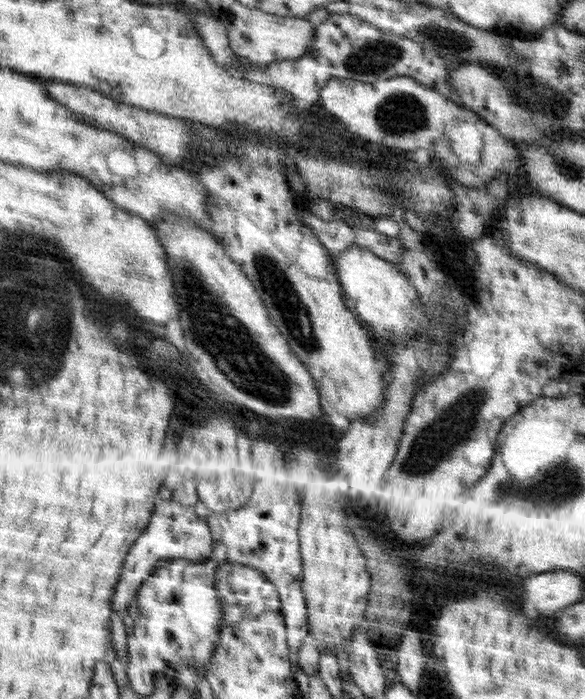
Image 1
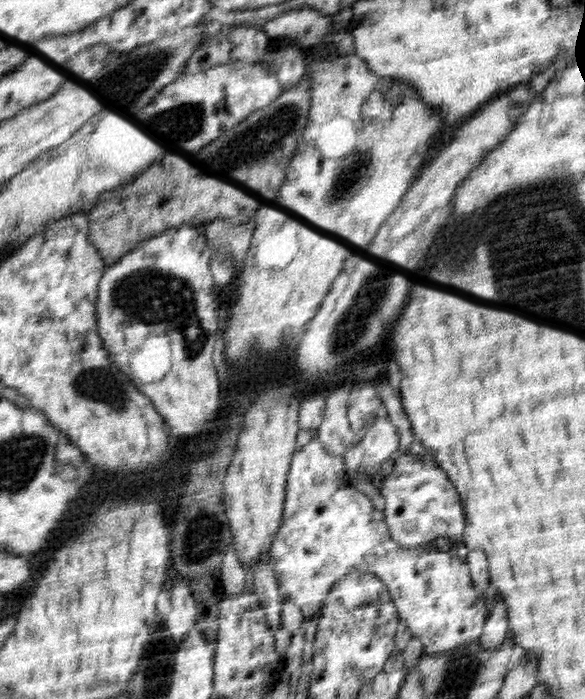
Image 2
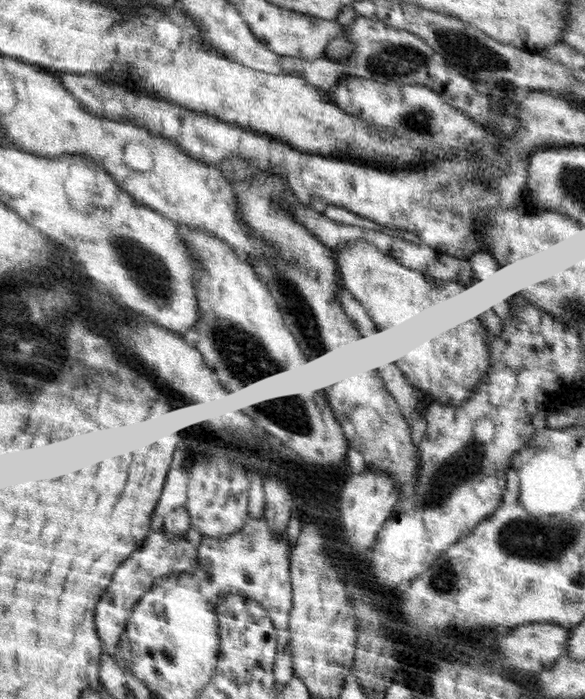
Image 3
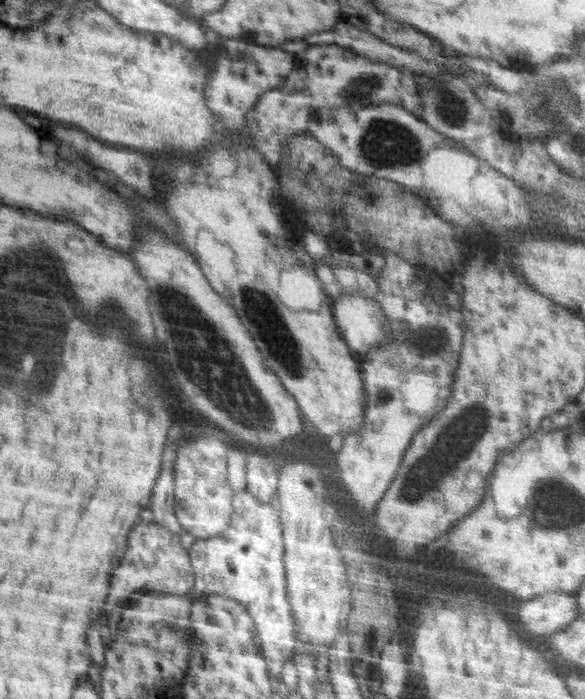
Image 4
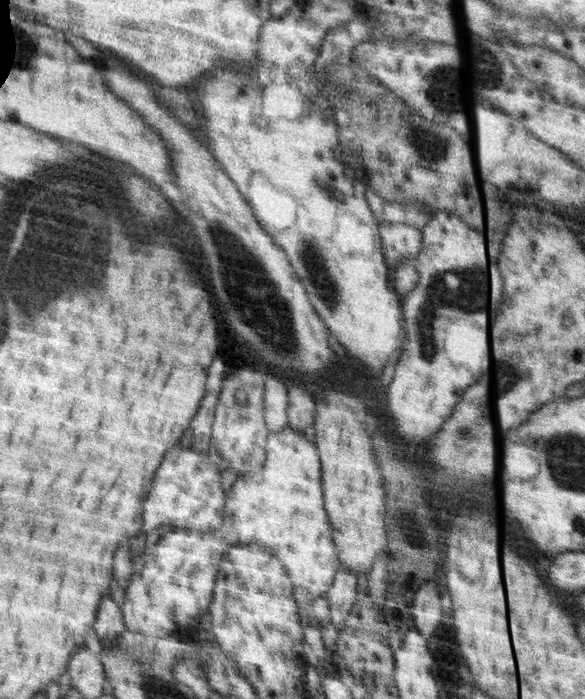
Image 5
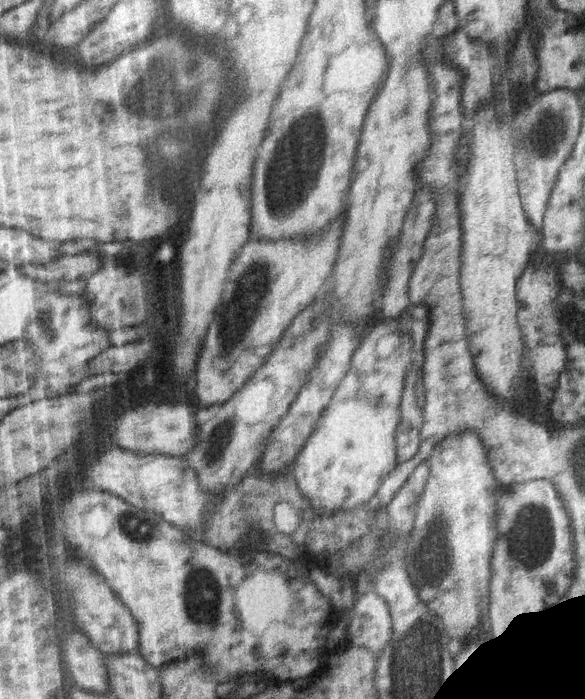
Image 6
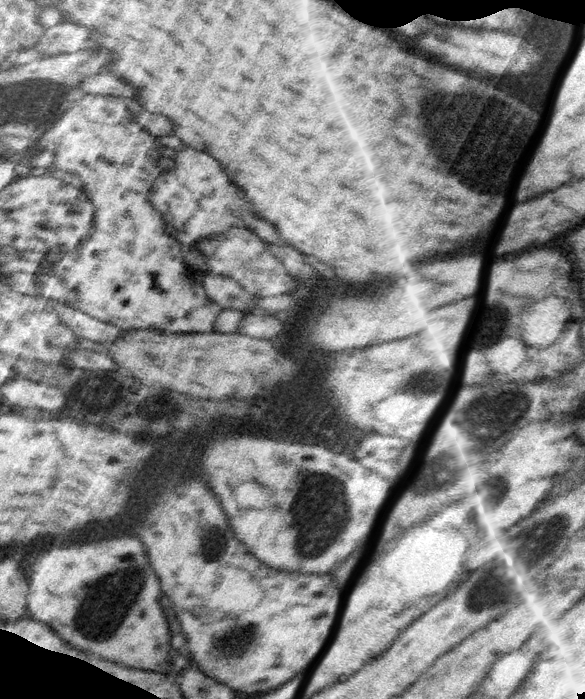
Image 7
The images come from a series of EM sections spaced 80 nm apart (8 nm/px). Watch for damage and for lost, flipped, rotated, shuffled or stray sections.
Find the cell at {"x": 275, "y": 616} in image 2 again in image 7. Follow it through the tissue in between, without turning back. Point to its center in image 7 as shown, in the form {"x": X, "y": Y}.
{"x": 95, "y": 331}

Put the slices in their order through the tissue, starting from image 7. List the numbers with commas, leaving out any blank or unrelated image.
7, 2, 5, 4, 1, 3, 6

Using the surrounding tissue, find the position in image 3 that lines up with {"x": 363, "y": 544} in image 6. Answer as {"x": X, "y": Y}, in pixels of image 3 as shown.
{"x": 536, "y": 366}

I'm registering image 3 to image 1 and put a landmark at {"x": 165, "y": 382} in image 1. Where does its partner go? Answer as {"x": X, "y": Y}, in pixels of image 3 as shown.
{"x": 172, "y": 382}

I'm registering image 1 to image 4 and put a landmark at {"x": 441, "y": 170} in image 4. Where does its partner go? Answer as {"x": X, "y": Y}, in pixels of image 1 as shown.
{"x": 452, "y": 139}

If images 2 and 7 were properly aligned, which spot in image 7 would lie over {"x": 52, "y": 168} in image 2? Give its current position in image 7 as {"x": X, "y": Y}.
{"x": 375, "y": 634}

